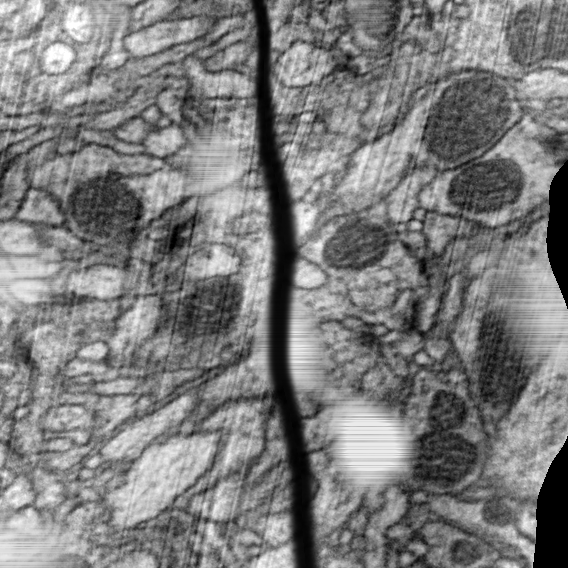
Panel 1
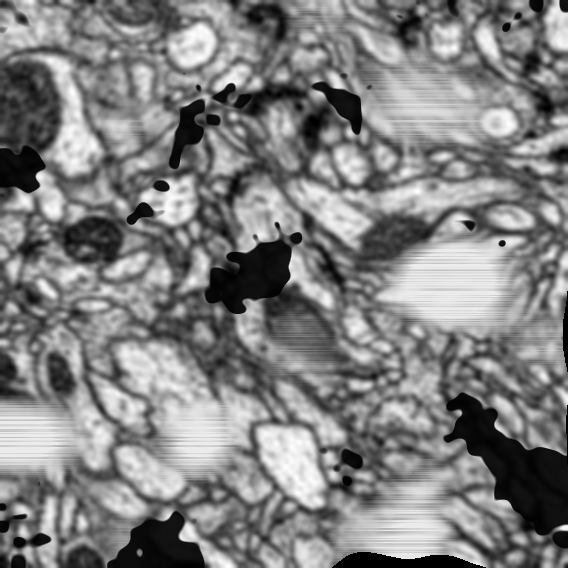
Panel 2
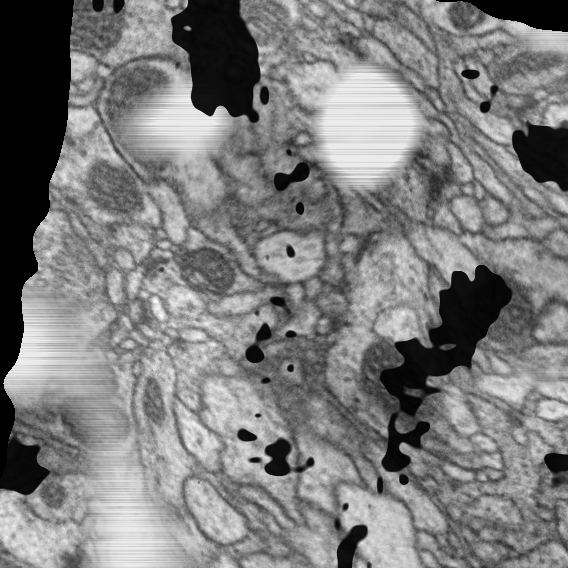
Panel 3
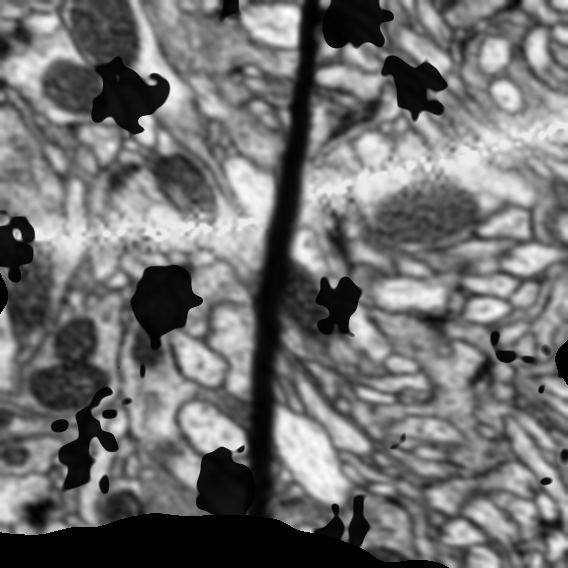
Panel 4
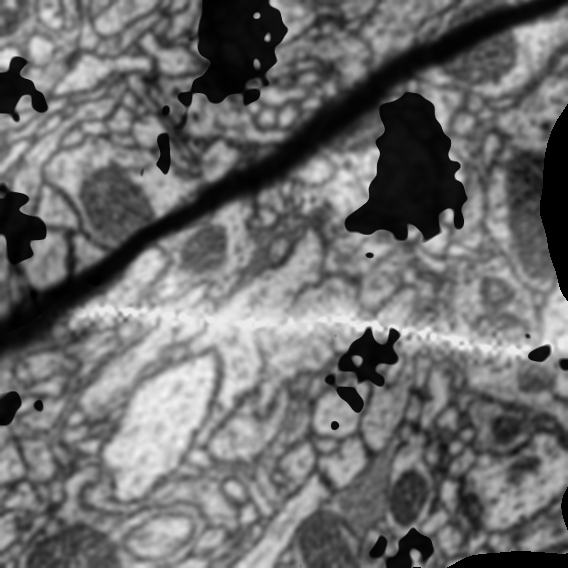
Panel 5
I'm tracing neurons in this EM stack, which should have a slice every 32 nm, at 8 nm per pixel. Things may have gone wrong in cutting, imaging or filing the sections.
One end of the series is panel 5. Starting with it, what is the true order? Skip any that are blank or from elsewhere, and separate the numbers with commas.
5, 1, 4, 3, 2

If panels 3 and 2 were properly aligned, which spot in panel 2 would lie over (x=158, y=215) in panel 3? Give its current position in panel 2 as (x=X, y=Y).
(x=33, y=202)

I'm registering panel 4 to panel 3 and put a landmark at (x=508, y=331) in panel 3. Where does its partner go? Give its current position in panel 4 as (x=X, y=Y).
(x=433, y=229)

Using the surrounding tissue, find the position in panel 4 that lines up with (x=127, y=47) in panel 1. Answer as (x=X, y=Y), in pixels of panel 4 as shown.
(x=446, y=68)

